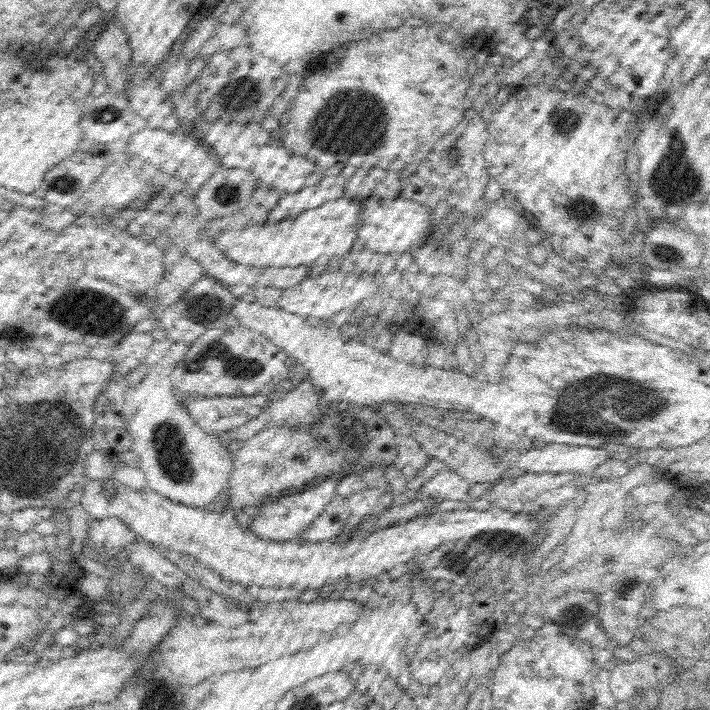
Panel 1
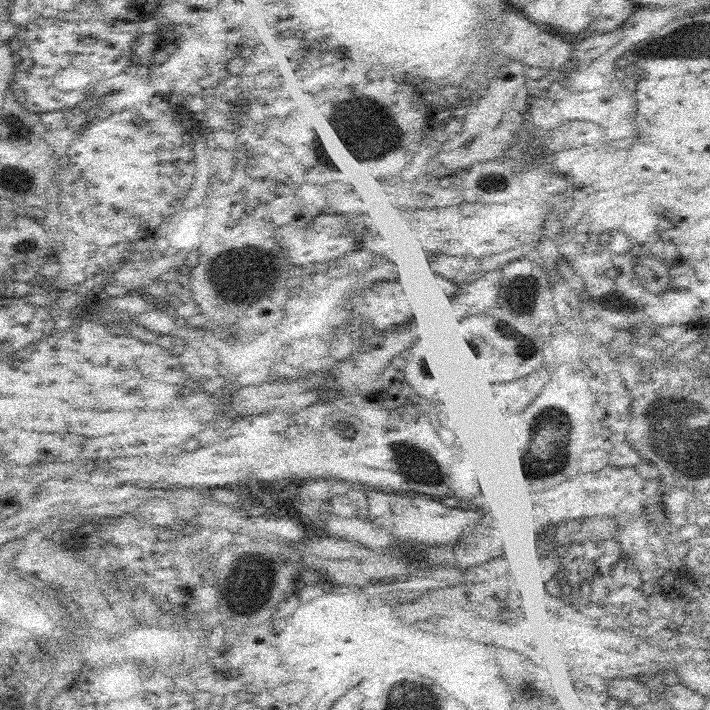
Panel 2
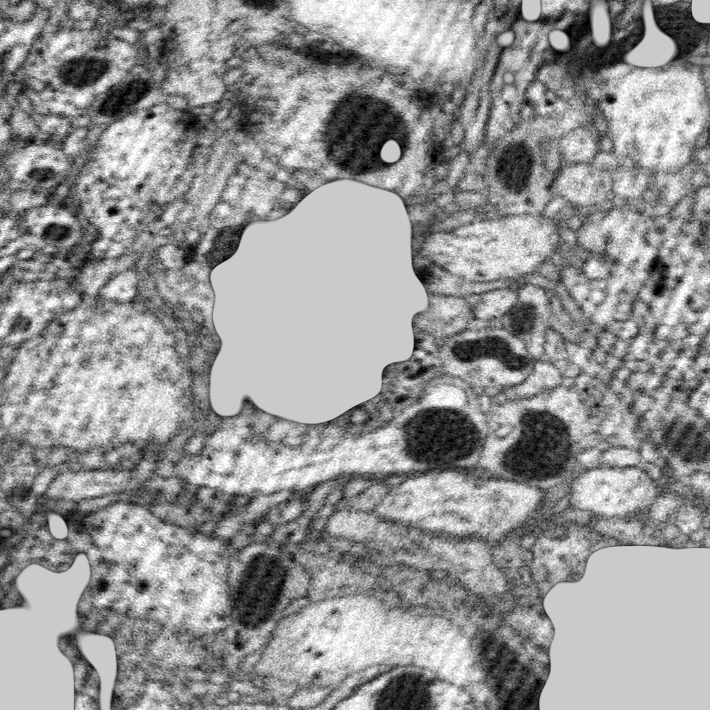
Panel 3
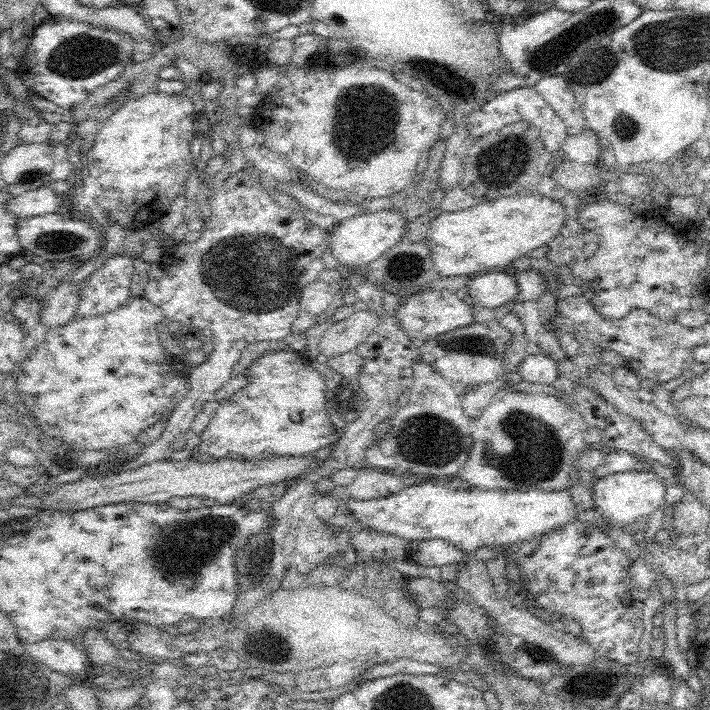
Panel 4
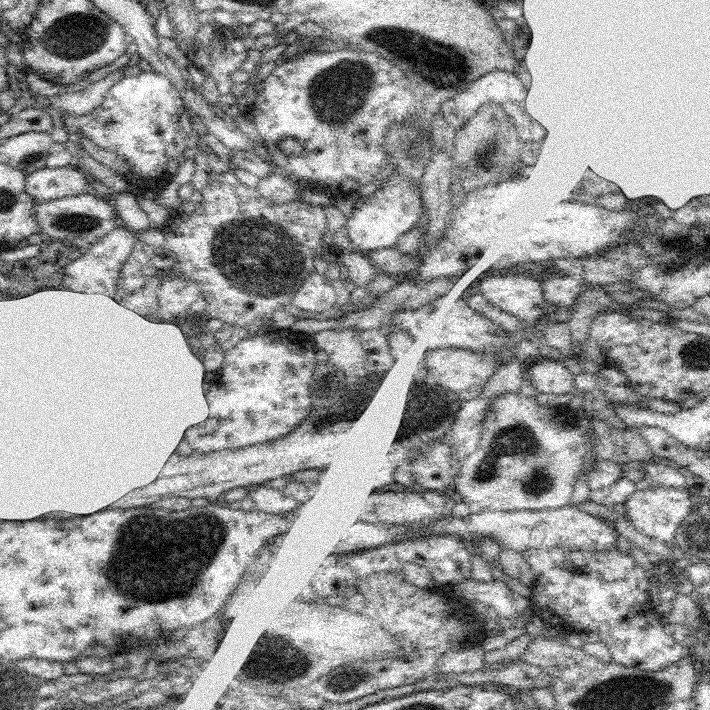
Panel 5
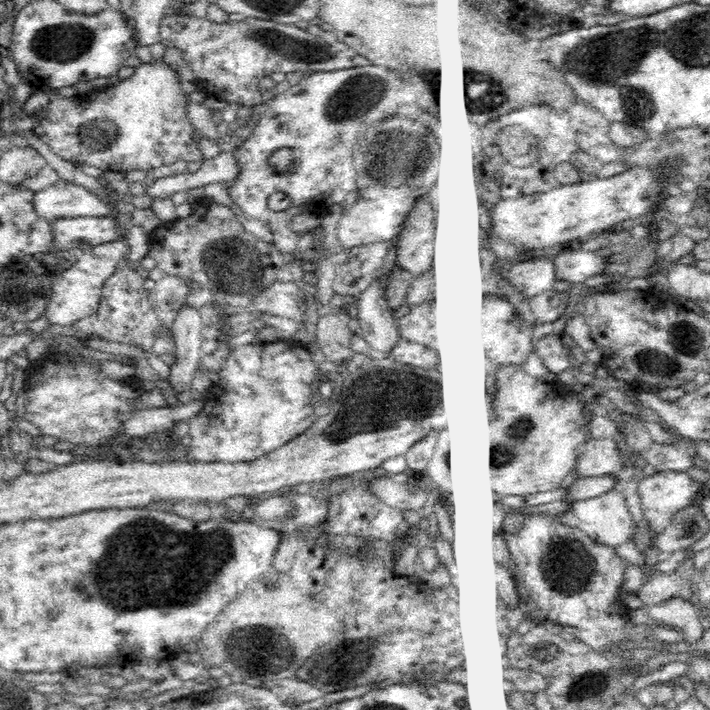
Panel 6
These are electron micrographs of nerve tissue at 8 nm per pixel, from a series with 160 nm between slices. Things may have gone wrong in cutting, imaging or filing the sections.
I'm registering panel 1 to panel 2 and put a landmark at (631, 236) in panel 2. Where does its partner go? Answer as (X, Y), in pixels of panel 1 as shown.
(82, 248)

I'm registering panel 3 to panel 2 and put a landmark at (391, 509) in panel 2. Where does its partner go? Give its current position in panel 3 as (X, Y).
(413, 491)

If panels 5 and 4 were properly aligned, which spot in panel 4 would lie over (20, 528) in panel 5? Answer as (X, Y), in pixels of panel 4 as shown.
(29, 523)

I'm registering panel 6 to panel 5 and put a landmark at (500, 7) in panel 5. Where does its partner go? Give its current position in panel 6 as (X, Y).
(532, 31)

